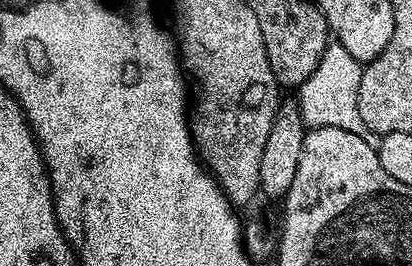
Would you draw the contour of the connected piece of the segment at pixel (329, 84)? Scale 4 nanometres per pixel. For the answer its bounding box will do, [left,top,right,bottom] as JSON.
[297,42,372,140]

